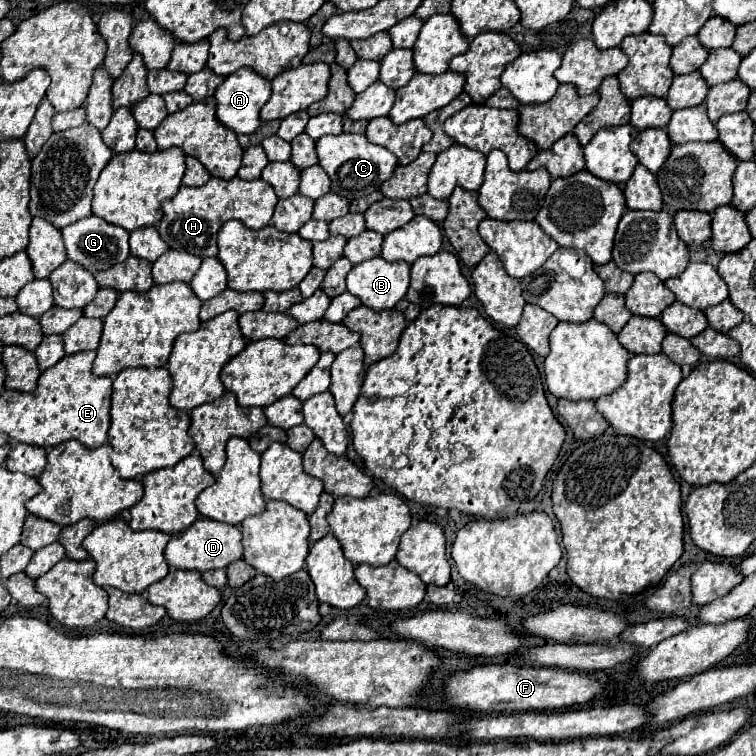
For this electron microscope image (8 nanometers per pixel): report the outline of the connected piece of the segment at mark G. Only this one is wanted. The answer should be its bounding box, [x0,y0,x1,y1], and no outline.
[62,216,130,274]

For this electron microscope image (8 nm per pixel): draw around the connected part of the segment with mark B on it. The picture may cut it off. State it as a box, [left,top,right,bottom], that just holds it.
[348,256,410,310]

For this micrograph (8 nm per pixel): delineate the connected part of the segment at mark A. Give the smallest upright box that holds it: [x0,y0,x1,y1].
[216,68,270,134]

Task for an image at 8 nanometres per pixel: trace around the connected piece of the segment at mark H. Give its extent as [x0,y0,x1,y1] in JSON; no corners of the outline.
[156,176,278,258]

